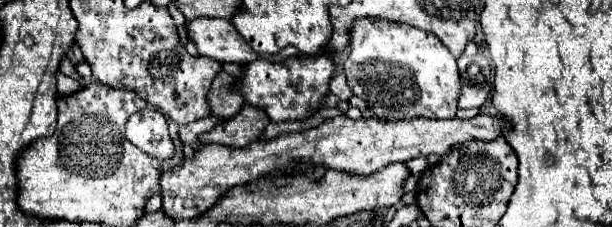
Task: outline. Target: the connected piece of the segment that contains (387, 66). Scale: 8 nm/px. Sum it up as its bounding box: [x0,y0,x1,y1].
[344,19,460,121]

